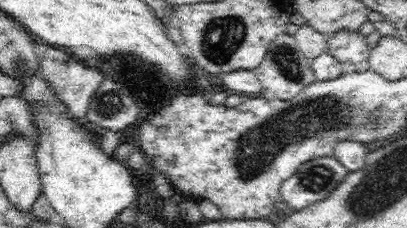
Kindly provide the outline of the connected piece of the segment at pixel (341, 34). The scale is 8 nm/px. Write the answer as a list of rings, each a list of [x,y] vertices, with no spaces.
[[[340,29],[327,38],[326,44],[327,52],[342,64],[350,63],[358,69],[368,69],[370,47],[360,32]]]

